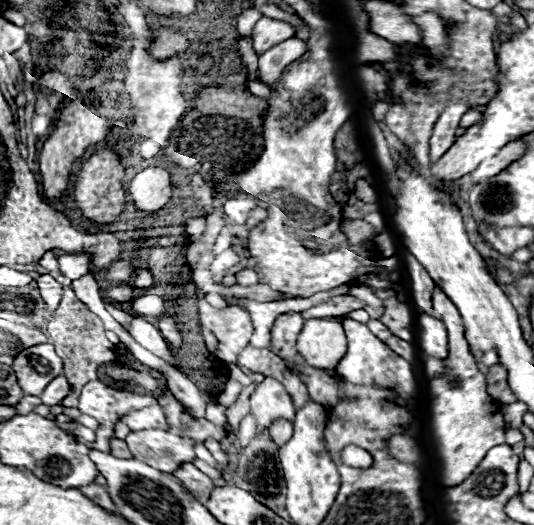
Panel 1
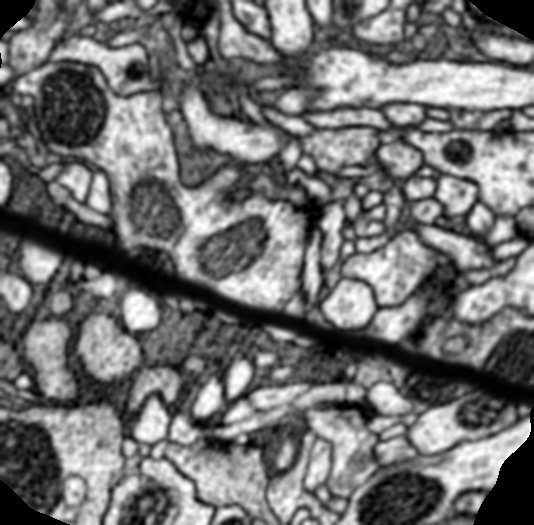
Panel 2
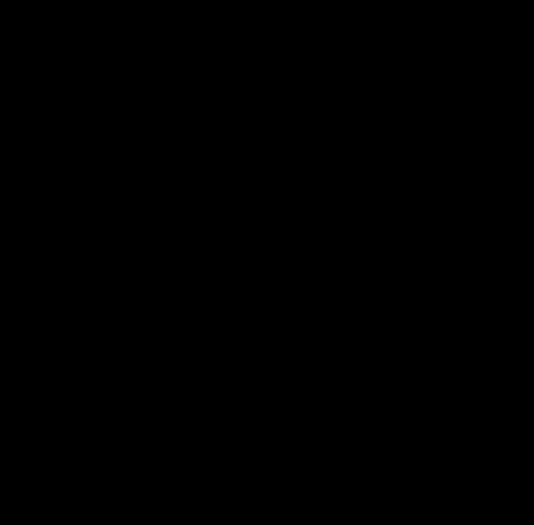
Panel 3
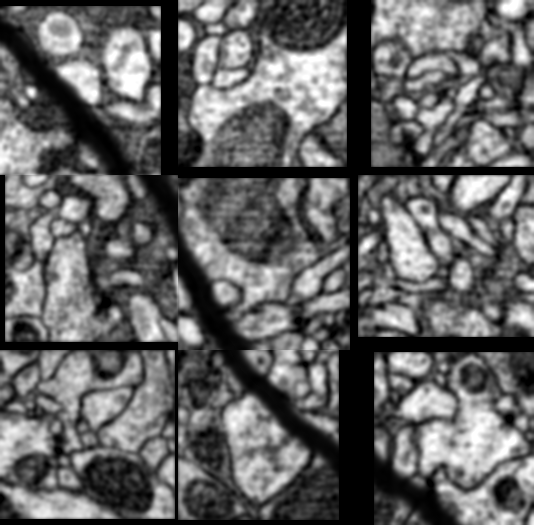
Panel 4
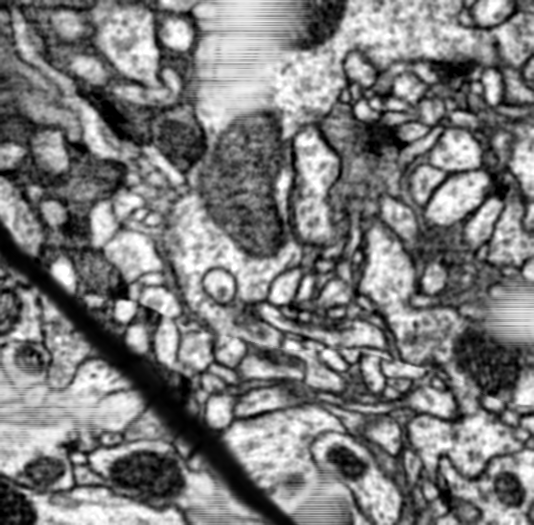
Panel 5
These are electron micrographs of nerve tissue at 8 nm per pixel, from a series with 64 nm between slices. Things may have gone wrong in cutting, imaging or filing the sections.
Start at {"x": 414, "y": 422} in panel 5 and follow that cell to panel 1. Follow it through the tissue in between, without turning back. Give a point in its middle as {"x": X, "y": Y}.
{"x": 459, "y": 429}

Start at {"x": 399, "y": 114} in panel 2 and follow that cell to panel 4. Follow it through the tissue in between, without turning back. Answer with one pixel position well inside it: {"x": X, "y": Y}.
{"x": 461, "y": 279}

